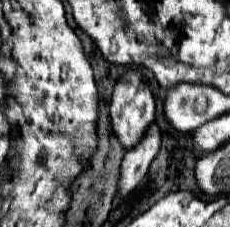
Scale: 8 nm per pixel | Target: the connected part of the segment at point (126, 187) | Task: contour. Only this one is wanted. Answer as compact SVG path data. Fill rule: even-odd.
M152 122L150 128L146 130L146 134L142 136L140 144L130 148L124 154L122 174L120 174L120 194L122 194L122 198L132 194L142 184L144 176L148 174L148 166L154 160L154 156L158 154L160 146L162 146L160 126L156 122Z

